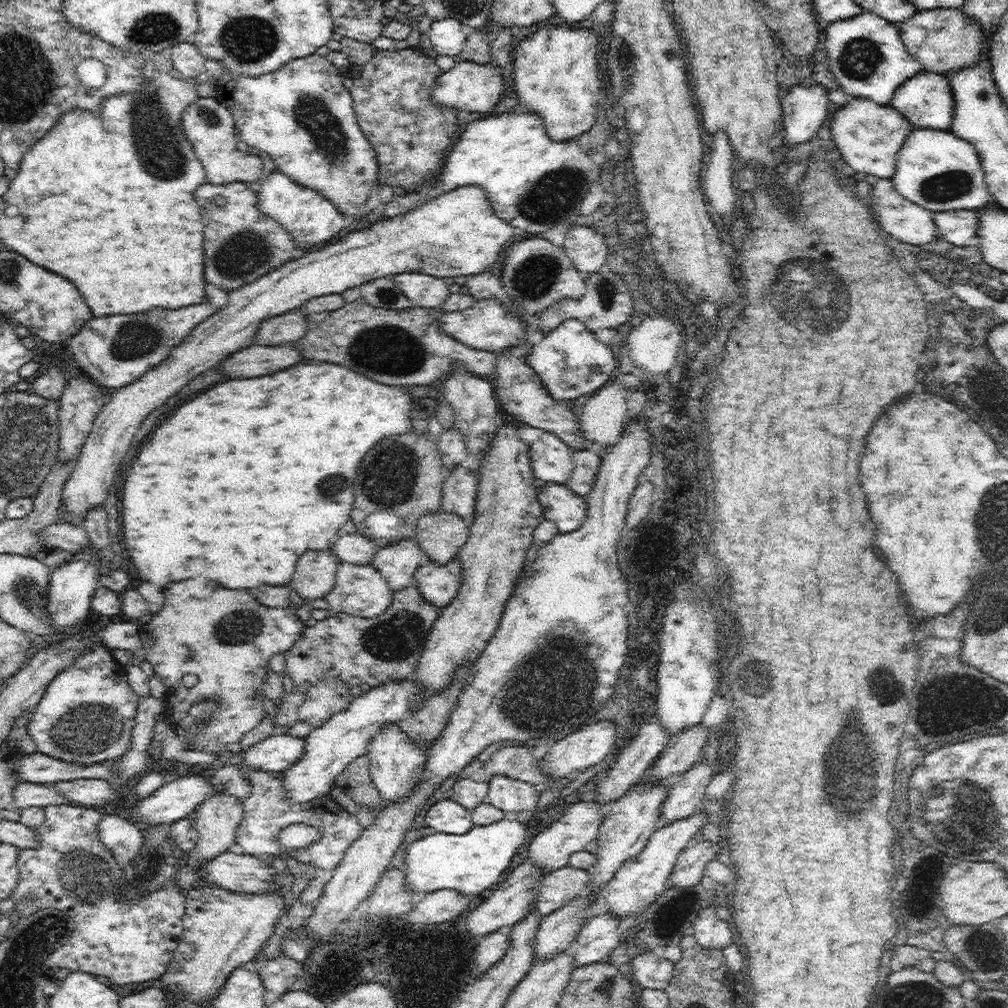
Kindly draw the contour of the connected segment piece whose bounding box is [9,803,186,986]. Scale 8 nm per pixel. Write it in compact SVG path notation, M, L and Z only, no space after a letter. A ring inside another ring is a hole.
M78 804L48 805L44 807L45 821L37 826L39 845L31 849L19 849L18 868L19 879L16 888L9 898L14 902L19 916L30 916L36 910L44 907L58 908L70 919L75 921L75 930L66 948L60 948L58 967L56 970L44 969L43 974L52 981L64 981L68 975L82 971L109 984L134 984L160 978L166 972L169 962L174 956L176 947L183 934L183 916L185 909L185 892L172 884L160 887L147 895L138 897L135 901L116 899L115 893L120 892L118 882L122 876L122 866L114 858L110 849L98 838L98 822L102 814L93 809ZM33 896L34 901L26 900Z

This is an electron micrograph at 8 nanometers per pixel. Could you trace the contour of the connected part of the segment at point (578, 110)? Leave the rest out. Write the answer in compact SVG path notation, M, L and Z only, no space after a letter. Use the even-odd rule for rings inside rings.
M589 23L542 25L515 48L512 75L519 104L542 117L548 136L554 142L576 139L596 123L600 80L596 62L598 39L594 28Z

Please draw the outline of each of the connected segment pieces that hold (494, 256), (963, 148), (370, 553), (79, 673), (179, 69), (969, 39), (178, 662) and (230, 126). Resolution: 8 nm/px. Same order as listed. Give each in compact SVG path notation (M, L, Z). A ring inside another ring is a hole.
M466 186L440 194L410 214L406 212L405 215L376 222L370 228L350 232L335 244L326 244L317 251L310 250L254 282L230 291L226 307L196 325L158 366L108 397L94 419L88 438L84 440L76 467L64 484L60 517L56 523L66 521L82 525L87 512L102 505L110 494L118 472L116 468L120 468L126 452L130 450L142 421L168 398L182 391L196 376L217 367L235 352L256 344L258 327L269 318L301 309L310 298L341 294L375 278L402 273L444 278L497 269L514 235L514 228L490 210L484 192L476 186Z
M916 130L900 148L896 174L892 176L896 191L904 198L932 213L948 210L980 210L992 203L985 173L977 150L963 138L942 130Z
M358 532L353 534L339 533L331 545L331 551L334 553L334 556L339 558L340 563L372 563L377 549L377 546L369 537Z
M96 643L50 682L46 693L32 712L28 734L36 743L37 751L52 758L78 764L117 760L131 743L138 703L139 697L128 683L126 667L115 661L109 648L102 643Z
M191 41L179 42L170 48L169 54L173 62L174 72L183 78L193 80L198 74L205 72L204 58Z
M935 8L918 11L900 26L900 38L908 51L923 66L923 71L946 75L974 66L992 46L992 33L987 34L962 8Z
M192 576L192 578L182 580L182 582L172 582L170 588L166 588L166 586L163 588L163 594L165 595L165 603L161 610L158 611L149 622L139 624L139 637L141 638L142 647L146 651L146 660L154 667L156 677L158 677L167 688L167 695L164 698L166 702L166 722L181 738L183 746L186 749L191 746L191 748L194 748L196 751L208 752L218 758L220 754L227 752L225 749L228 744L232 744L232 742L239 743L244 734L256 729L265 718L267 713L264 711L264 706L262 706L262 702L260 702L258 698L265 695L263 687L267 673L269 672L270 659L276 654L280 654L281 652L287 653L290 648L293 648L294 643L302 636L305 626L296 615L297 606L292 605L292 603L290 606L286 606L286 608L270 608L269 606L264 606L256 602L256 598L254 598L248 590L242 590L242 588L240 588L240 592L238 592L238 590L228 590L228 588L224 588L220 582L216 582L216 580L212 580L212 578L206 578L206 576ZM188 674L194 674L198 677L198 684L193 688L185 688L182 686L182 678ZM204 699L219 702L220 708L218 708L218 712L214 712L210 724L204 726L204 728L200 728L200 723L196 723L195 720L191 719L189 711L192 704L196 704L196 702L200 702L200 700Z
M198 97L186 107L181 120L188 140L194 146L194 152L204 164L207 181L216 186L226 186L232 182L254 183L264 177L264 164L259 154L243 153L238 150L236 143L239 139L234 130L235 120L224 103L216 97Z

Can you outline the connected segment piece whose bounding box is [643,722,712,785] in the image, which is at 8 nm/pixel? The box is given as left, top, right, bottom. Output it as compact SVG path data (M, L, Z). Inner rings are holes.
M701 722L696 727L671 736L668 744L659 752L658 758L646 770L644 785L650 785L654 780L669 782L671 777L684 774L698 762L706 760L708 755L702 752L702 747L710 742L707 739L710 732L712 730L708 730Z

